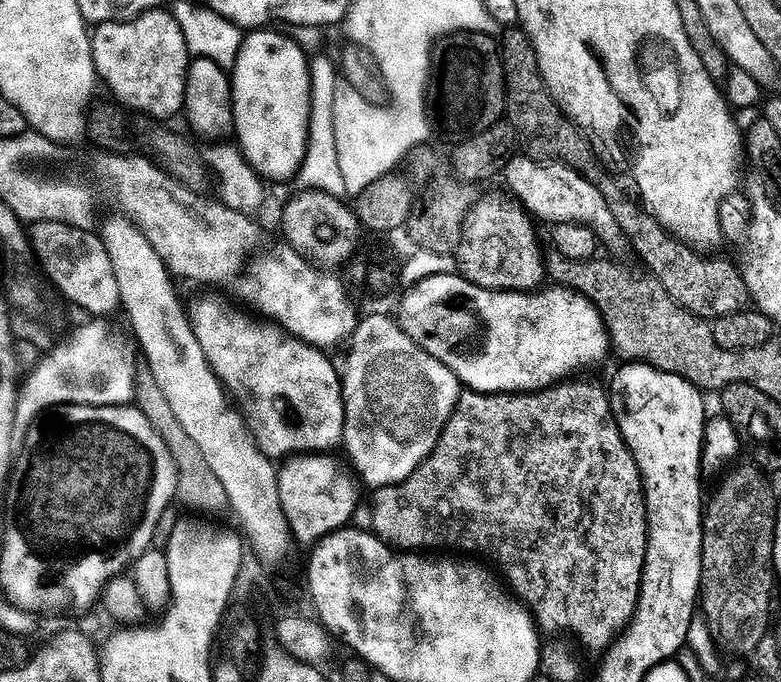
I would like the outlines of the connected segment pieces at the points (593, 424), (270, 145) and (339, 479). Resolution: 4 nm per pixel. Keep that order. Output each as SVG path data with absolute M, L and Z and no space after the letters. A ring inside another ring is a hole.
M561 382L551 390L527 394L465 391L443 421L442 431L431 454L401 484L375 489L370 528L378 539L397 550L436 550L432 548L452 543L464 552L485 552L494 563L500 564L508 579L507 587L511 595L531 611L535 623L541 629L561 628L564 632L573 632L582 643L604 650L629 623L640 595L641 573L644 570L644 556L647 554L647 513L644 510L640 472L610 415L614 405L609 393L592 384L572 383L576 382Z
M256 30L256 40L244 36L248 48L240 48L236 55L230 72L232 123L234 136L240 139L238 148L257 176L265 181L288 180L302 168L309 147L310 60L290 37L266 31ZM256 48L264 52L268 72L256 72L256 64L252 64Z
M296 454L279 465L276 493L280 495L280 508L297 541L315 542L329 532L341 531L360 504L357 481L334 457L332 454Z

